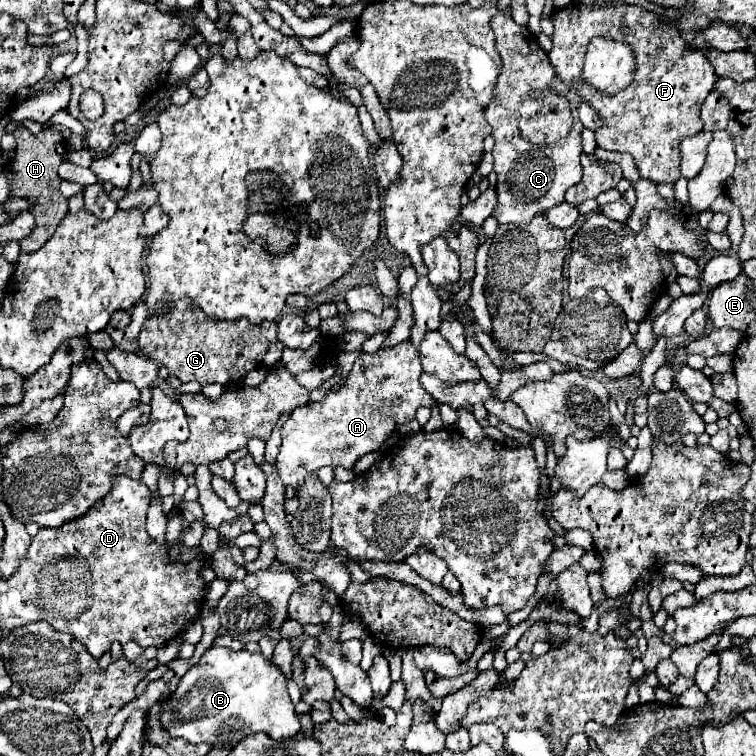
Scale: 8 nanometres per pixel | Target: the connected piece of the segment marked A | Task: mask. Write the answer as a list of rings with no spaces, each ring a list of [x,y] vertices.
[[[409,340],[375,355],[361,353],[339,391],[293,409],[281,429],[283,443],[275,463],[283,485],[299,491],[303,479],[323,465],[353,469],[359,457],[377,451],[395,429],[413,421],[419,407],[433,407],[435,399],[419,383],[419,372],[419,353]]]

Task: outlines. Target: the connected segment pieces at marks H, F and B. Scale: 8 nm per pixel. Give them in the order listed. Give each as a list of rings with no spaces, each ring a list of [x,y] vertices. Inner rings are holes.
[[[17,127],[13,131],[17,147],[15,147],[15,155],[3,165],[3,169],[7,171],[7,175],[13,177],[11,183],[11,195],[13,197],[23,197],[29,201],[29,213],[35,217],[35,229],[31,231],[31,235],[23,237],[19,241],[21,253],[31,253],[37,251],[55,231],[55,227],[59,225],[59,221],[67,215],[67,199],[61,197],[59,193],[59,175],[57,175],[57,167],[61,165],[63,157],[57,153],[57,143],[63,141],[63,133],[45,127],[41,133],[31,133],[25,127]]]
[[[573,3],[567,9],[553,13],[551,21],[555,25],[555,35],[549,61],[555,75],[569,85],[583,103],[589,103],[603,121],[603,125],[595,129],[597,145],[611,151],[631,153],[643,177],[653,183],[675,185],[681,177],[677,145],[681,139],[701,131],[703,123],[699,119],[699,111],[717,81],[717,75],[703,51],[687,49],[687,43],[673,27],[663,23],[659,25],[657,15],[635,5],[605,5],[601,9],[591,9]],[[595,35],[611,41],[623,41],[633,49],[633,81],[615,95],[605,95],[583,79],[587,43]]]
[[[211,647],[205,651],[201,661],[181,677],[177,689],[169,695],[169,699],[161,703],[159,721],[171,737],[187,739],[193,745],[211,743],[213,747],[221,749],[235,747],[243,737],[253,733],[267,733],[271,739],[289,739],[301,729],[287,693],[285,675],[261,653],[249,653],[245,649],[233,651],[229,647]]]

